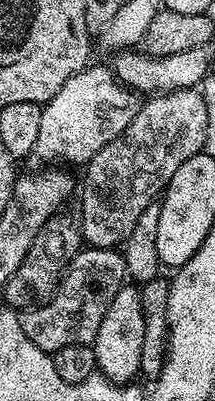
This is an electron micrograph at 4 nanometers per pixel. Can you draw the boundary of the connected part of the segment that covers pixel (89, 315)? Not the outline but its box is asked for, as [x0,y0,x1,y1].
[19,247,127,354]

